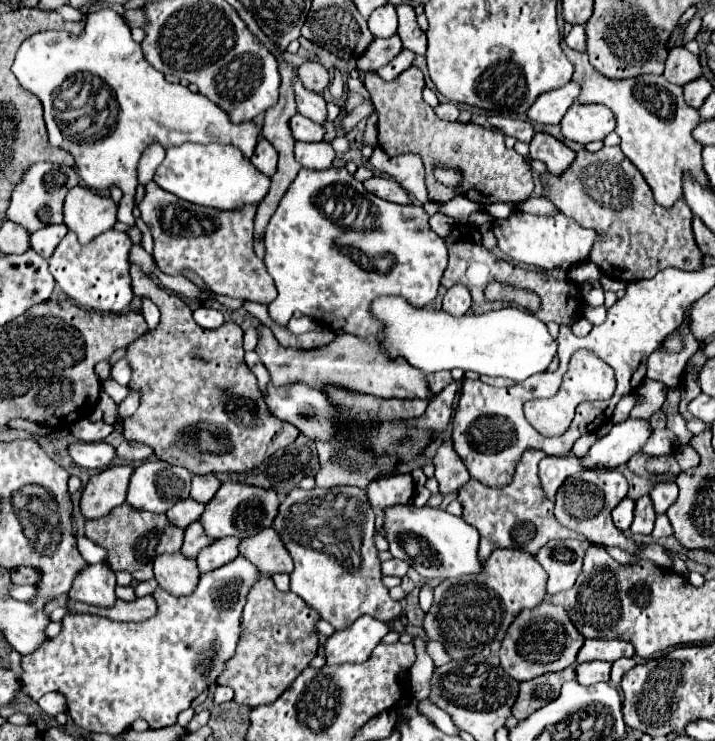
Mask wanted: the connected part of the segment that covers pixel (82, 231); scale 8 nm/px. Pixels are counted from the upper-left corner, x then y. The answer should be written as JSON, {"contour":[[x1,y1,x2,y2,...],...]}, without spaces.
{"contour":[[75,186,65,198,63,214,65,226,79,236,81,244,87,244,95,236,113,228,117,222,117,204,89,188]]}

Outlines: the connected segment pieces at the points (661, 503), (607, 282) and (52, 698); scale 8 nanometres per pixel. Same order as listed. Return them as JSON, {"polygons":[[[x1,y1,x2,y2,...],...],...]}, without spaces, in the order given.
{"polygons":[[[653,476,655,486,651,490,651,500,653,500,653,506,655,506,655,512,657,514,665,514,667,508,677,500,677,484,671,482,671,480,659,480]],[[603,276,601,278,601,288,605,292,623,292,625,290,625,282,615,280,615,278,609,278,609,276]],[[51,692,51,694,45,694,41,700,39,700,39,706,41,710,47,714,47,716,57,716,59,712,65,712,67,710,67,702,65,702,65,696,63,694,57,694,57,692]]]}

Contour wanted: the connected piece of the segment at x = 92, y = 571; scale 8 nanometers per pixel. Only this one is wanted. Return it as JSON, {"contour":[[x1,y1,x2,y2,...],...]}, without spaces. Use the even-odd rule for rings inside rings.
{"contour":[[105,562,85,566,73,580,69,598,81,600,91,606,113,606,115,596,115,572]]}

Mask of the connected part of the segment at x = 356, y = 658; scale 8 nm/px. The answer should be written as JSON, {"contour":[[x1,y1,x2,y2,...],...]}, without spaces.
{"contour":[[361,616,353,622,351,628,335,632,325,642,327,664,345,664,345,662,365,662,371,650,381,642,389,632,387,622,379,622,373,616]]}

